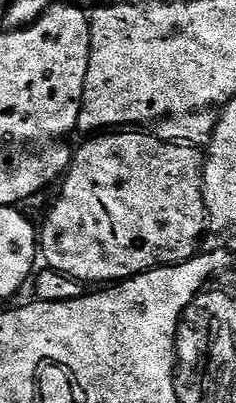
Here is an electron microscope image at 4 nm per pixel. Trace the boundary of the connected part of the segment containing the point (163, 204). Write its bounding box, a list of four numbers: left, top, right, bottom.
[41,129,209,285]

